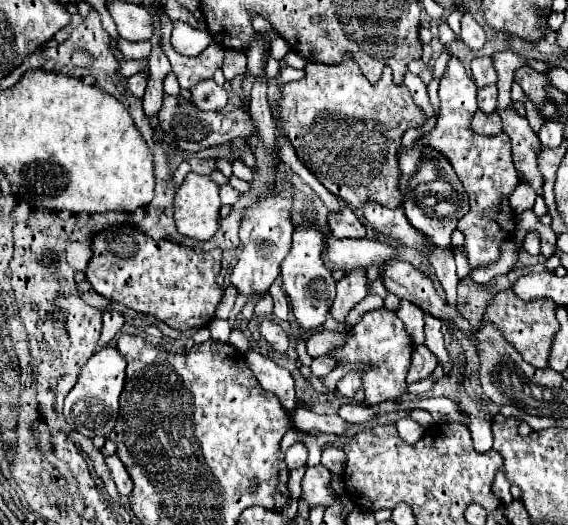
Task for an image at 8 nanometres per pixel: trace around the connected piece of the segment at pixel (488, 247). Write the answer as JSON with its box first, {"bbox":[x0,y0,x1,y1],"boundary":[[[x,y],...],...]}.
{"bbox":[415,58,519,268],"boundary":[[[451,58],[439,86],[439,112],[435,126],[415,140],[417,146],[429,146],[443,154],[455,168],[463,188],[469,194],[469,212],[459,218],[457,230],[465,236],[465,250],[473,268],[497,262],[501,256],[501,242],[513,238],[517,216],[509,204],[513,190],[519,184],[511,162],[511,142],[507,134],[481,136],[471,130],[471,118],[477,112],[477,86],[467,76],[463,64]]]}

